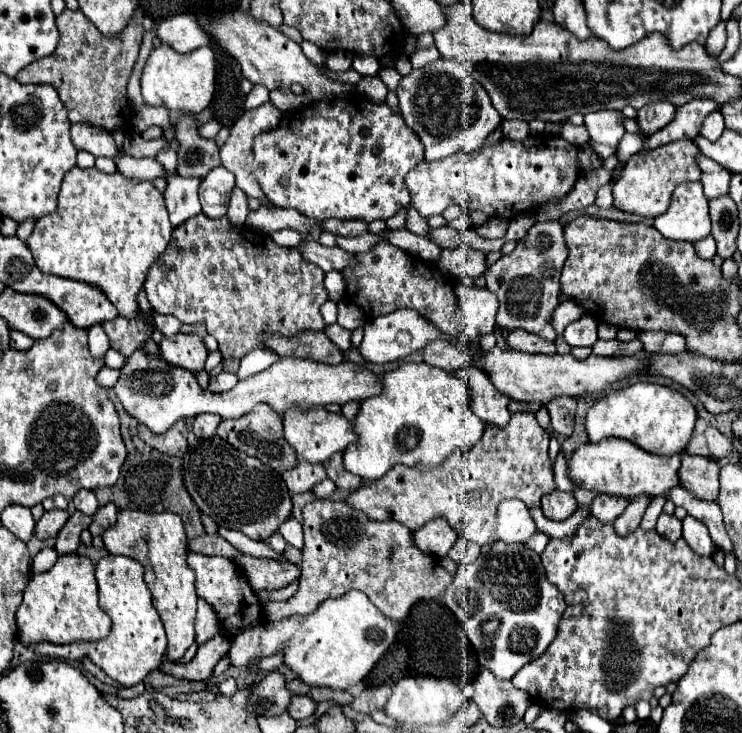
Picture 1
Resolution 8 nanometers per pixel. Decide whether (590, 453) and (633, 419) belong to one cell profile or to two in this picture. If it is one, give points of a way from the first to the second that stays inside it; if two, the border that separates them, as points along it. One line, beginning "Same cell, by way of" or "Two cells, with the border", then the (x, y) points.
Two cells, with the border (589, 441), (596, 443), (600, 442), (600, 440), (614, 437), (629, 440), (632, 444), (636, 444), (637, 447), (652, 454), (666, 456), (682, 454)

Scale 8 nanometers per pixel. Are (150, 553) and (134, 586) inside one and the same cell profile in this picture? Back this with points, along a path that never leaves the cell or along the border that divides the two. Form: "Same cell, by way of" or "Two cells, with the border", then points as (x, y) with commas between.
Two cells, with the border (109, 553), (129, 556), (132, 560), (137, 560), (141, 567), (144, 567), (144, 582), (148, 586), (152, 604), (166, 631), (166, 658)

